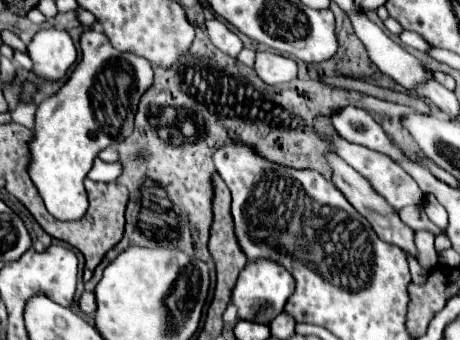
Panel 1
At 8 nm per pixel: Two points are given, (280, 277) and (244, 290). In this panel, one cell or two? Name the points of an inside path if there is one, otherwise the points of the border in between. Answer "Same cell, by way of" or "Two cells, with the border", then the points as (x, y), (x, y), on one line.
Same cell, by way of (265, 295)

